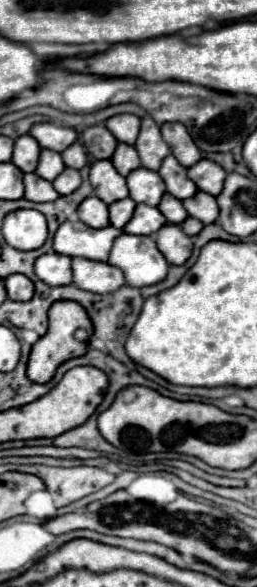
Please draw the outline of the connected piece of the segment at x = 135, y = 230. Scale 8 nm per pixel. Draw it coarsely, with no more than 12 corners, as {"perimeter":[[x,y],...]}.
{"perimeter":[[137,205],[123,227],[131,235],[153,235],[167,221],[157,207]]}

